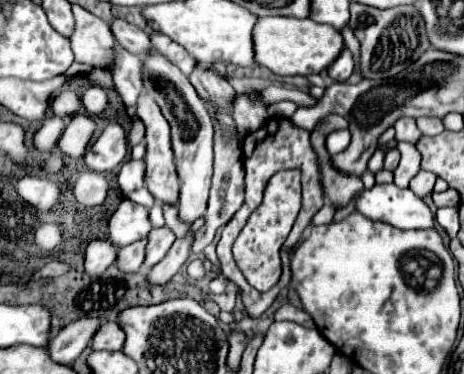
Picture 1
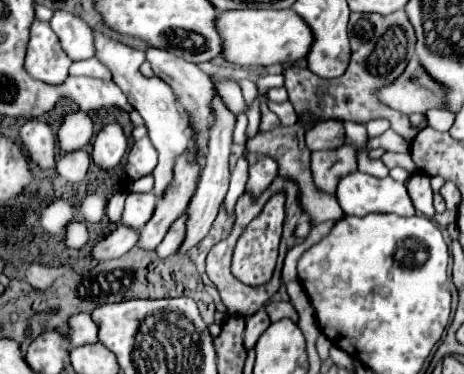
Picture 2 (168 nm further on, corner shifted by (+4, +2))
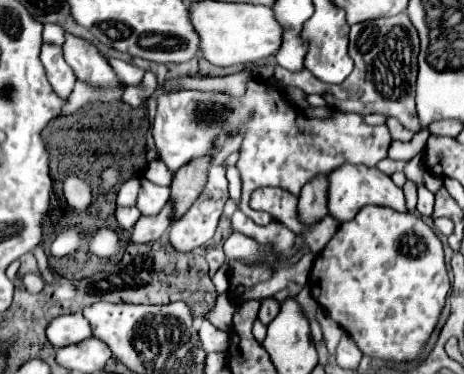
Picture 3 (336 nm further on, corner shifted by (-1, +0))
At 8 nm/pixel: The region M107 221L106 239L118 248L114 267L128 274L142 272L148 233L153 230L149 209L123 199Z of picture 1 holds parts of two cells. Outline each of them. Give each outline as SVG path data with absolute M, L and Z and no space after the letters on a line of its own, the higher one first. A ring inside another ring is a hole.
M123 199L117 208L107 221L106 239L118 249L140 239L147 239L148 233L153 230L149 209L130 199Z
M140 239L128 246L119 248L116 261L114 261L114 267L118 271L128 274L134 274L142 272L142 267L145 259L145 246L147 245L147 239Z

